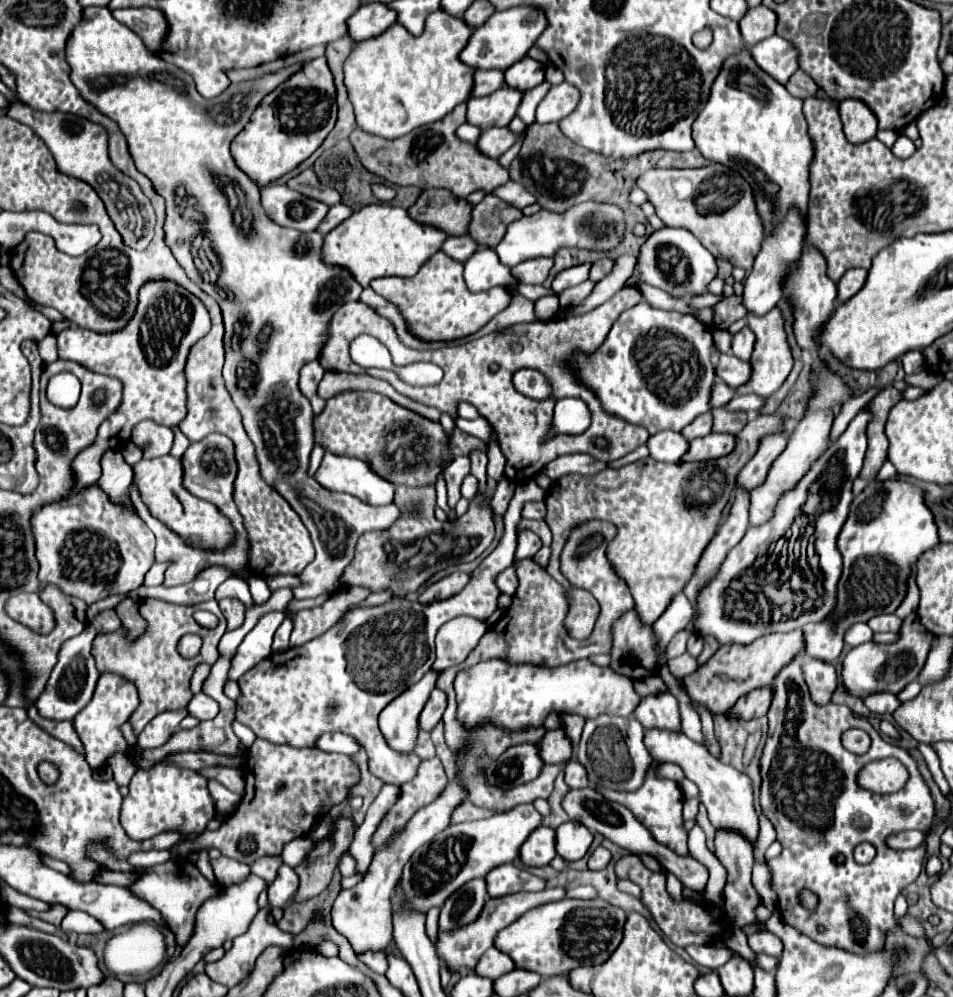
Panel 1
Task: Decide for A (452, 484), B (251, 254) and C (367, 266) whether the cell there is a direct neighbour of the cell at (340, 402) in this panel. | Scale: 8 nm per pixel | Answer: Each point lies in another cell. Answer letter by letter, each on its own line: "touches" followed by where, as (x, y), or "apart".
A: touches (447, 465)
B: touches (312, 430)
C: apart

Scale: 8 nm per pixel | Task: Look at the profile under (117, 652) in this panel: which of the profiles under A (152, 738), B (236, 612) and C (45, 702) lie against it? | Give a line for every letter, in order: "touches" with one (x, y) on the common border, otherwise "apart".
A: touches (157, 715)
B: touches (223, 614)
C: touches (93, 655)

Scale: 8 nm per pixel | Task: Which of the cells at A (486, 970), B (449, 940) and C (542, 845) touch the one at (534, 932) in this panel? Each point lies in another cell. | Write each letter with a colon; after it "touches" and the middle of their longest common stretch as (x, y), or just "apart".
A: touches (506, 953)
B: touches (523, 914)
C: apart

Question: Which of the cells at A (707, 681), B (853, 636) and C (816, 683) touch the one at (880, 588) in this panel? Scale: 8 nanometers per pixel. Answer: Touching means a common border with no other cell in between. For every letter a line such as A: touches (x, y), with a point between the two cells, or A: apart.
A: touches (804, 639)
B: touches (847, 629)
C: touches (819, 659)

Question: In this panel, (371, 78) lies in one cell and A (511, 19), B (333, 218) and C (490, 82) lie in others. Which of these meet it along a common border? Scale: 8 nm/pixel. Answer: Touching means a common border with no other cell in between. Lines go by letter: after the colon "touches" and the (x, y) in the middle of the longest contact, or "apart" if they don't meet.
A: touches (462, 50)
B: apart
C: touches (473, 82)

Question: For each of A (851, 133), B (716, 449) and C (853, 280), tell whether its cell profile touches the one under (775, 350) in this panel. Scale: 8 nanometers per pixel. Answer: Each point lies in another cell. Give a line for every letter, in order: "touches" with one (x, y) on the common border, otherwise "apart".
A: apart
B: apart
C: apart

